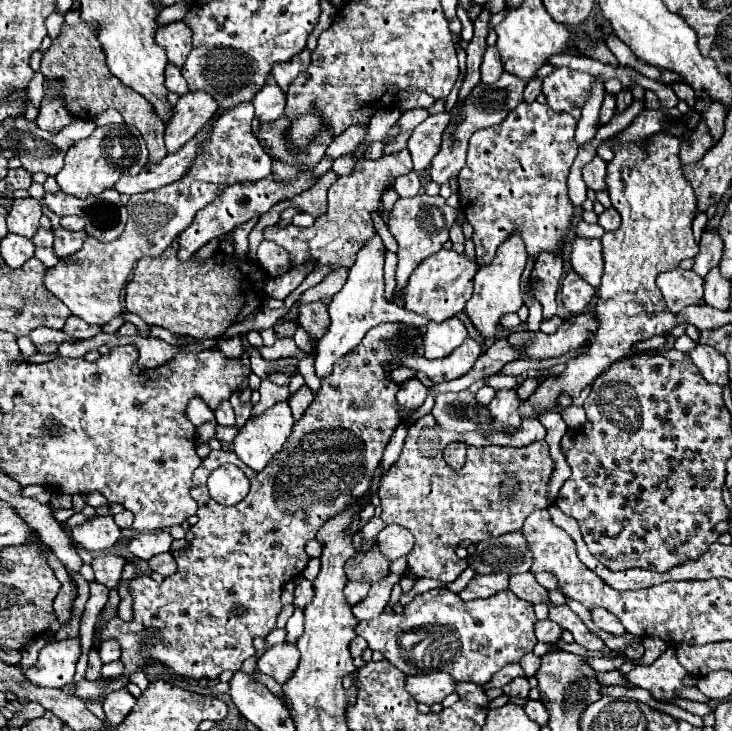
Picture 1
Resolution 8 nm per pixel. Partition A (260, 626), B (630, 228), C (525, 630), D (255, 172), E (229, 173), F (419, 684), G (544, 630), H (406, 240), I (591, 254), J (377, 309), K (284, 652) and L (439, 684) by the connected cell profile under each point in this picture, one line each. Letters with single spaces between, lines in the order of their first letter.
A
B
C
D E
F L
G
H
I
J
K

